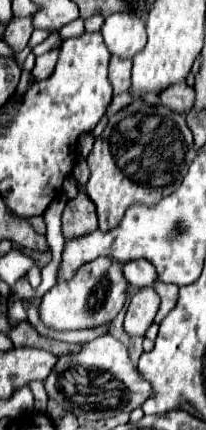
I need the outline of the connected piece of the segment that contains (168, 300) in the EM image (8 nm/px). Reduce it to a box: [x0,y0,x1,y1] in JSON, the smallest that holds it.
[153,280,179,324]

